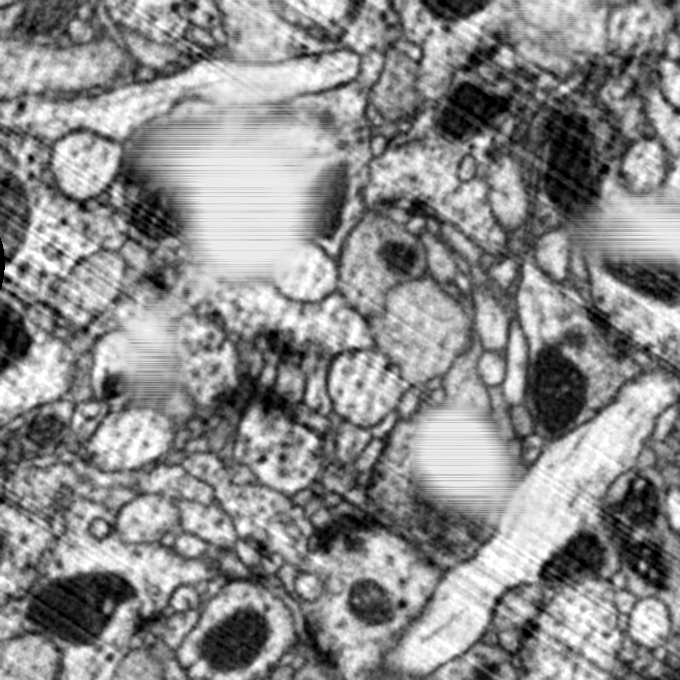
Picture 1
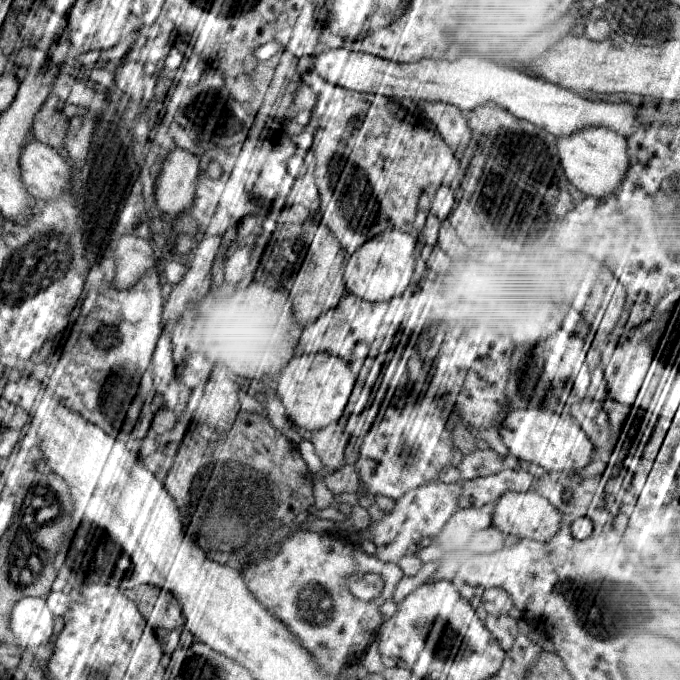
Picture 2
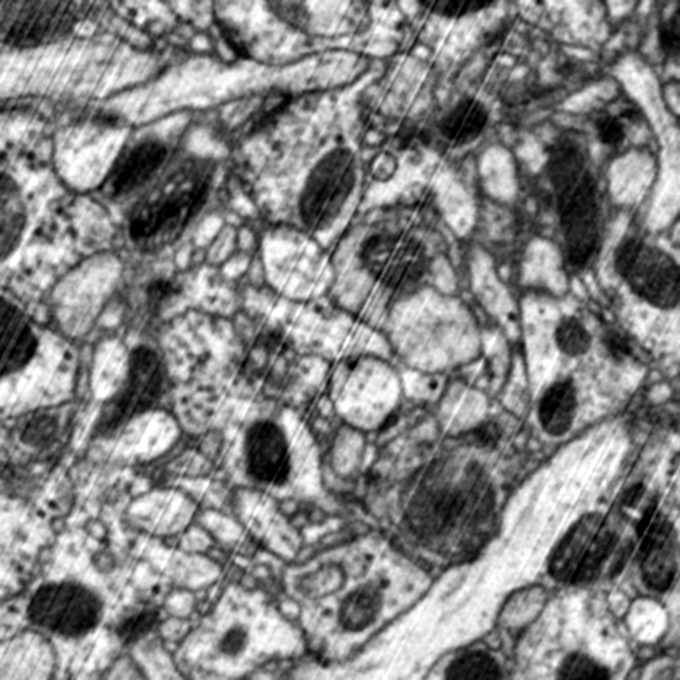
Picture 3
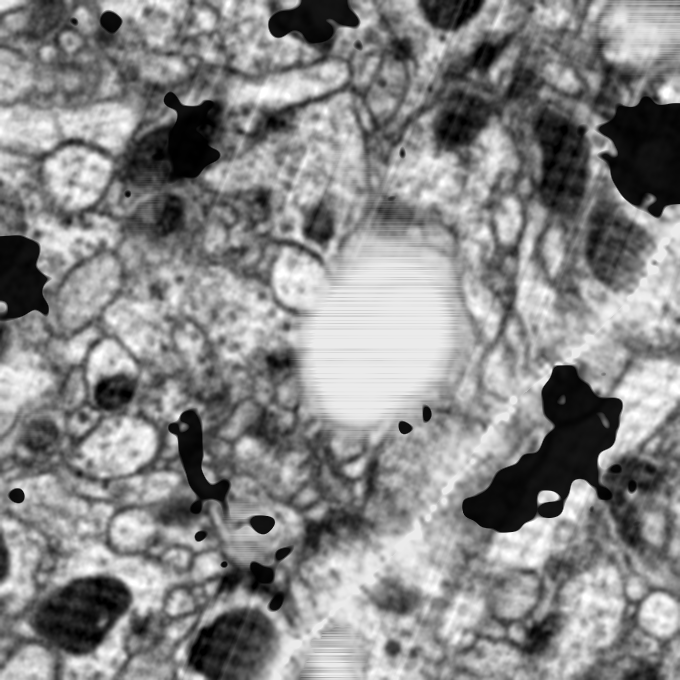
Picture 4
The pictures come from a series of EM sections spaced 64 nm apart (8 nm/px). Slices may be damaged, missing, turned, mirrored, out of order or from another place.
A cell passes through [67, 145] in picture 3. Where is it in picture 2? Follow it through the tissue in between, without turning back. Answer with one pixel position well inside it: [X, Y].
[595, 158]

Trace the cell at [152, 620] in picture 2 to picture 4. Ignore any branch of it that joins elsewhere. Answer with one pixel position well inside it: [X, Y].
[514, 598]

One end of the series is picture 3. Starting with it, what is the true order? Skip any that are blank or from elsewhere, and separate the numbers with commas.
3, 2, 1, 4

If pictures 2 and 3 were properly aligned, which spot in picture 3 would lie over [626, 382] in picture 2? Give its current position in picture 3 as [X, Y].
[53, 382]

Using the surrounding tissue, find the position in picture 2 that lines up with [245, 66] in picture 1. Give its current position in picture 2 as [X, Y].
[434, 66]

